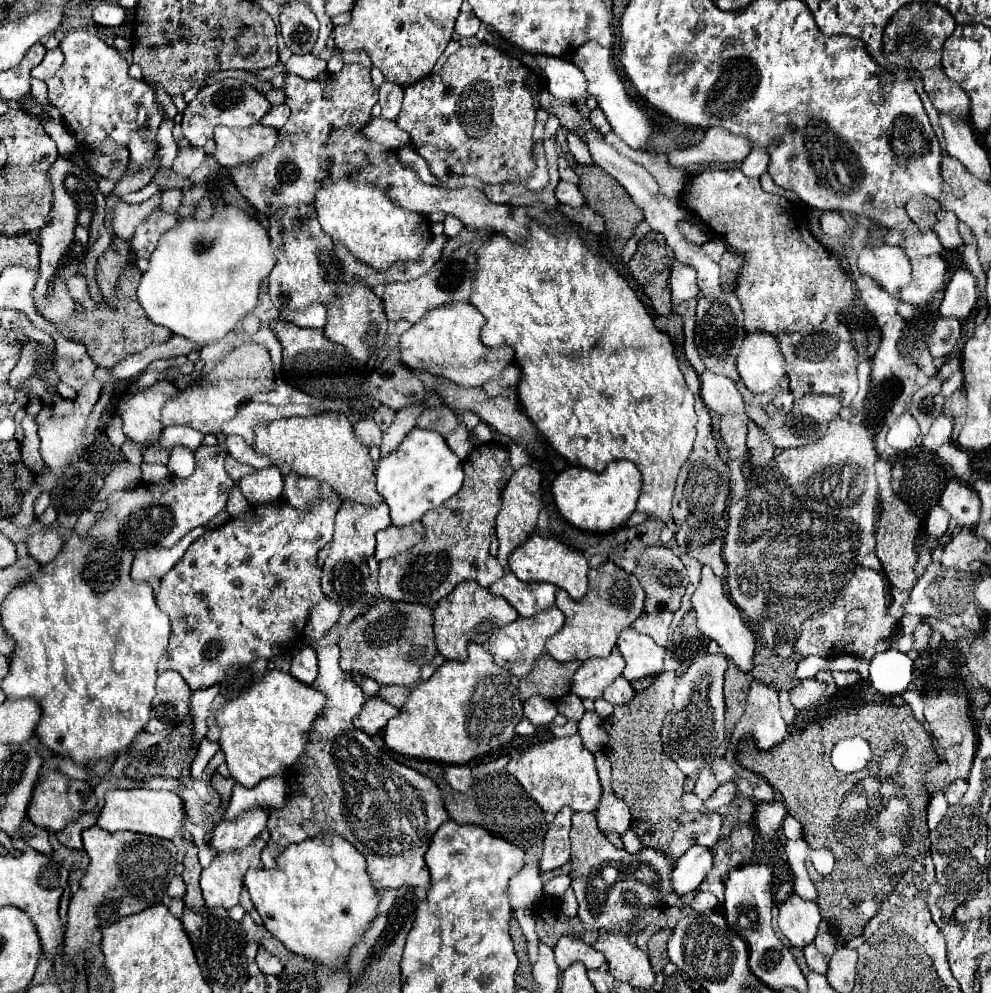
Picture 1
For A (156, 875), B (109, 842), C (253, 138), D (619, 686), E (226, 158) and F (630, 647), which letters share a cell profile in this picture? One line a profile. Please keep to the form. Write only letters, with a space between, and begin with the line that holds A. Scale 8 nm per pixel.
A B
C E
D
F

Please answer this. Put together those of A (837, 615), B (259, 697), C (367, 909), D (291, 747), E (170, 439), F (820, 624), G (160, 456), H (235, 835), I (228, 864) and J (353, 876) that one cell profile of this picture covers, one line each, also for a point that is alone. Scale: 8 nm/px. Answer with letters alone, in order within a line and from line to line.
A F
B D
C J
E
G
H
I

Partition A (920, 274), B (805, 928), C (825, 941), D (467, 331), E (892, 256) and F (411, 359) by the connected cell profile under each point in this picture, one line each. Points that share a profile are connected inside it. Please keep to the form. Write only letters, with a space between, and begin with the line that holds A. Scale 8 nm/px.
A
B
C
D F
E

